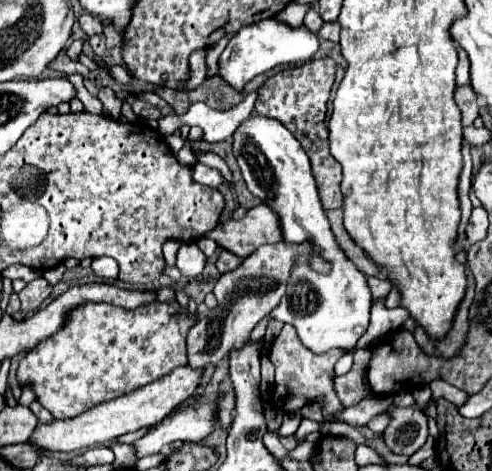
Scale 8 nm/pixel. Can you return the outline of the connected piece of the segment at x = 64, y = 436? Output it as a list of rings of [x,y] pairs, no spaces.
[[[189,365],[177,367],[171,373],[159,377],[159,381],[147,383],[145,387],[131,391],[131,395],[123,395],[115,401],[99,403],[99,405],[83,411],[79,417],[53,419],[51,423],[37,425],[35,433],[29,437],[29,443],[33,443],[37,451],[79,451],[79,449],[103,445],[125,433],[131,433],[131,431],[137,431],[143,427],[151,427],[155,423],[163,421],[185,399],[195,395],[201,375],[203,375],[203,367],[199,367],[199,369],[191,369]]]

